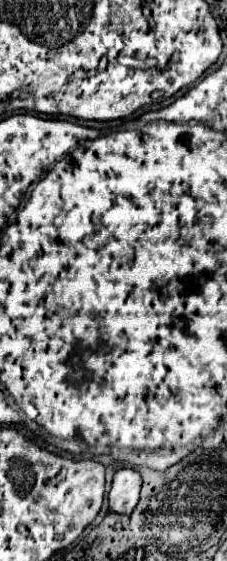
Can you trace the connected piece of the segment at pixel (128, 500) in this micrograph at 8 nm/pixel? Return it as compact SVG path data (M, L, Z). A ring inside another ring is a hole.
M119 469L113 475L109 491L109 509L115 513L131 513L139 501L141 475L135 469Z

